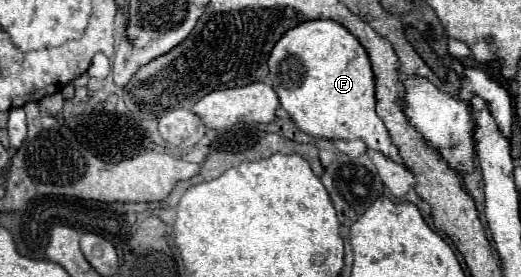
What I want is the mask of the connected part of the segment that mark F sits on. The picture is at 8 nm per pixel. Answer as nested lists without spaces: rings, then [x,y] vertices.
[[[329,19],[303,21],[301,25],[283,33],[283,37],[275,43],[275,49],[271,49],[267,65],[269,65],[269,81],[277,91],[279,105],[291,115],[299,131],[321,139],[345,139],[345,141],[363,139],[369,149],[377,149],[385,157],[403,163],[383,121],[375,113],[375,83],[367,51],[343,25]]]

